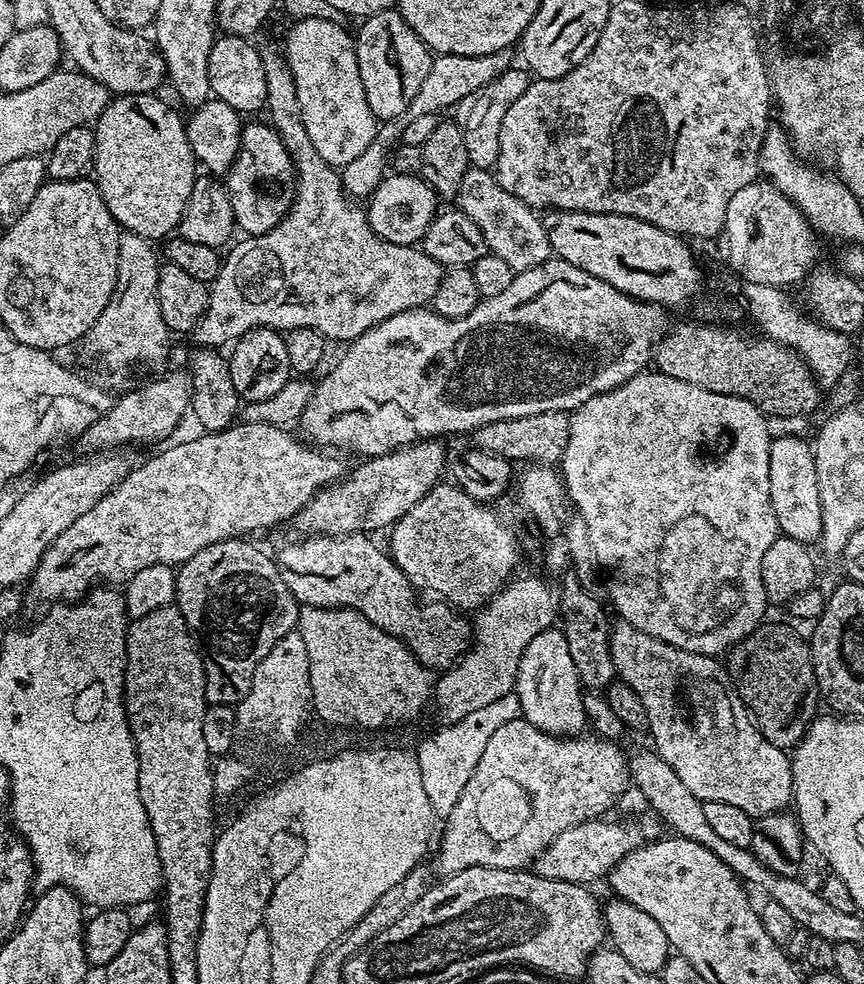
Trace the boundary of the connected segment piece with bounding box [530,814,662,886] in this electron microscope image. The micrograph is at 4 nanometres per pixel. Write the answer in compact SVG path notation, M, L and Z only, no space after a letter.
M655 814L647 815L632 816L629 820L601 818L578 822L562 830L562 834L558 834L558 838L554 838L554 842L546 846L546 850L537 854L536 859L530 865L531 871L542 878L585 886L592 886L595 880L603 881L608 873L614 870L614 866L622 858L626 858L626 854L638 850L644 844L652 843L653 840L661 839L662 821L660 817Z

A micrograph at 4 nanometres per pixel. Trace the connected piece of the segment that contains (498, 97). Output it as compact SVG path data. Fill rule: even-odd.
M523 67L507 68L494 82L482 86L482 90L474 90L474 94L466 94L462 102L458 102L454 109L456 125L462 130L462 139L466 142L466 154L469 165L473 168L495 169L498 158L498 134L502 130L502 118L506 118L506 110L526 94L530 83L530 76Z

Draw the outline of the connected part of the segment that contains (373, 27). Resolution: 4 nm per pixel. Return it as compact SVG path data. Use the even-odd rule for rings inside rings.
M389 10L367 17L363 21L360 33L355 33L356 53L358 54L358 74L362 74L362 90L366 94L366 102L370 102L370 110L377 121L390 121L403 117L410 106L414 94L418 94L422 82L432 65L433 53L428 45L418 38L418 34L411 28L399 11Z

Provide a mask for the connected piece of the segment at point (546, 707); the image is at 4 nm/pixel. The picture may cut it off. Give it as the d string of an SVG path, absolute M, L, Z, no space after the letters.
M559 627L542 630L542 634L538 634L528 643L518 662L514 691L520 703L520 716L538 726L538 730L555 736L578 736L585 731L588 719L584 713L582 685L578 678L578 670L574 670L574 658L570 658L570 646L566 646L566 638Z

